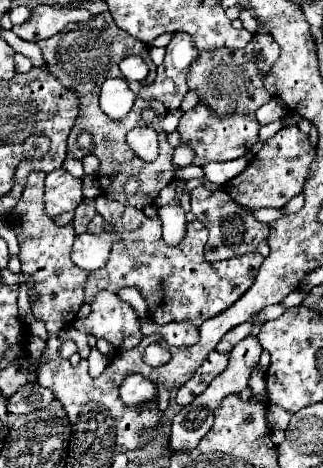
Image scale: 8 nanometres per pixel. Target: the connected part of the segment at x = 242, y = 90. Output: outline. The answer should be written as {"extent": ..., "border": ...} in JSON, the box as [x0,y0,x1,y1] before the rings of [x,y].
{"extent":[188,33,280,117],"border":[[[254,33],[252,41],[244,49],[214,49],[200,51],[188,73],[190,91],[198,93],[200,103],[204,103],[216,117],[226,117],[230,113],[250,115],[272,99],[264,89],[264,77],[272,69],[280,55],[280,47],[272,35]]]}

